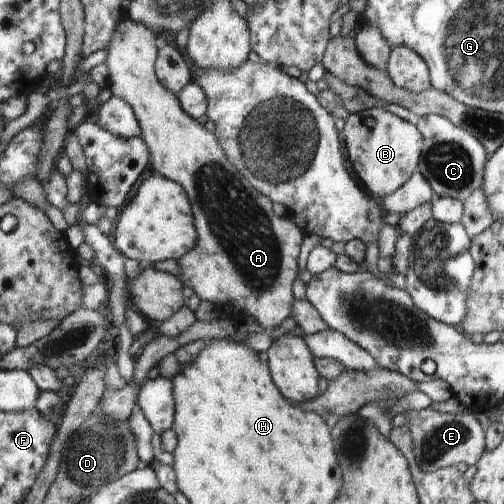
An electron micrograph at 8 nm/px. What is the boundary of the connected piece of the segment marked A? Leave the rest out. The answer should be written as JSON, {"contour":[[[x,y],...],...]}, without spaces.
{"contour":[[[125,18],[116,25],[115,32],[112,33],[105,64],[108,68],[109,91],[128,102],[140,121],[141,137],[149,148],[150,168],[180,184],[188,195],[197,230],[197,243],[178,260],[181,268],[180,280],[185,286],[190,286],[201,300],[216,304],[240,302],[242,310],[248,316],[256,318],[264,330],[272,334],[284,319],[291,316],[291,304],[295,299],[292,284],[298,274],[298,255],[306,234],[288,216],[279,217],[274,213],[273,202],[260,194],[248,180],[244,180],[244,176],[236,170],[220,148],[216,135],[188,116],[180,106],[177,96],[162,86],[155,73],[155,60],[159,51],[156,38],[155,32],[147,26],[132,18]]]}

